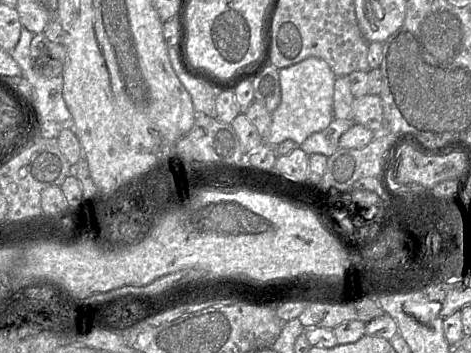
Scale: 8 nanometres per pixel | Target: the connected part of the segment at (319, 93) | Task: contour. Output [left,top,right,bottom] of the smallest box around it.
[265,57,336,147]

